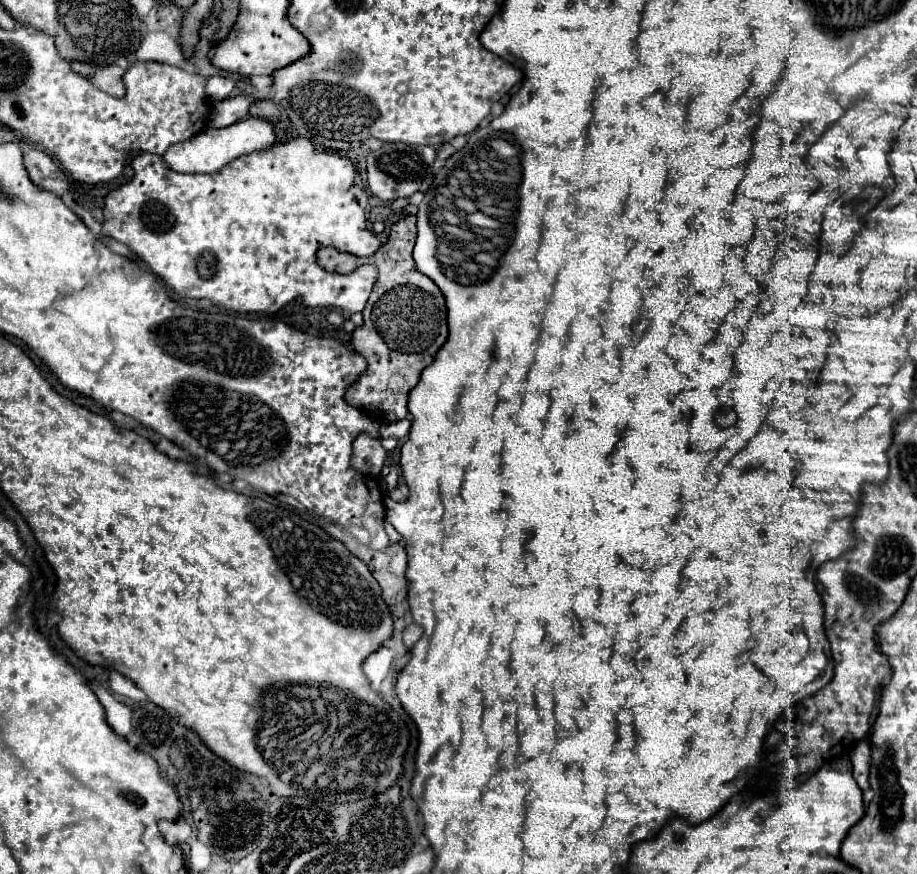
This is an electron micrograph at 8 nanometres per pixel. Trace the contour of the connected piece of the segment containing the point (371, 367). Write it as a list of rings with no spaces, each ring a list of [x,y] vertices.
[[[406,216],[392,226],[388,242],[382,244],[374,256],[350,256],[334,248],[320,248],[316,254],[318,264],[328,272],[350,274],[362,264],[374,264],[380,272],[368,304],[362,310],[364,324],[352,332],[352,350],[366,358],[368,368],[344,396],[350,406],[362,410],[378,424],[392,424],[408,416],[408,392],[418,384],[420,372],[434,360],[434,354],[448,338],[444,296],[428,276],[416,270],[412,260],[414,240],[416,216]]]

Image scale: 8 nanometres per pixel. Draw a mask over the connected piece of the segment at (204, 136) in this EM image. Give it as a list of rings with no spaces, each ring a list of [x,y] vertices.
[[[246,118],[246,120],[240,120],[226,128],[208,128],[202,134],[186,140],[186,142],[180,142],[178,146],[172,146],[162,158],[170,168],[174,168],[178,172],[208,174],[208,172],[218,172],[220,168],[224,168],[228,162],[232,162],[234,158],[238,158],[242,154],[264,150],[264,148],[272,146],[274,142],[276,142],[276,134],[274,134],[274,126],[270,122],[266,122],[262,118],[260,120]]]

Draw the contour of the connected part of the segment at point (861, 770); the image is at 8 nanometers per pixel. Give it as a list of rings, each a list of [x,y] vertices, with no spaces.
[[[866,740],[858,742],[856,748],[850,754],[850,762],[854,766],[854,778],[858,782],[858,786],[864,792],[864,802],[870,804],[870,800],[874,798],[874,792],[870,788],[870,760],[872,760],[872,748]]]

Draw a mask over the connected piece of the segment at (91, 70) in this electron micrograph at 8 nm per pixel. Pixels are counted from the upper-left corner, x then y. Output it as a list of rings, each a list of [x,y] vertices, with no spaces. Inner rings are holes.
[[[70,62],[72,70],[90,78],[90,82],[94,86],[98,86],[102,92],[114,96],[114,98],[122,98],[124,96],[124,84],[122,84],[122,74],[124,70],[116,64],[108,64],[108,66],[92,66],[86,62]]]

